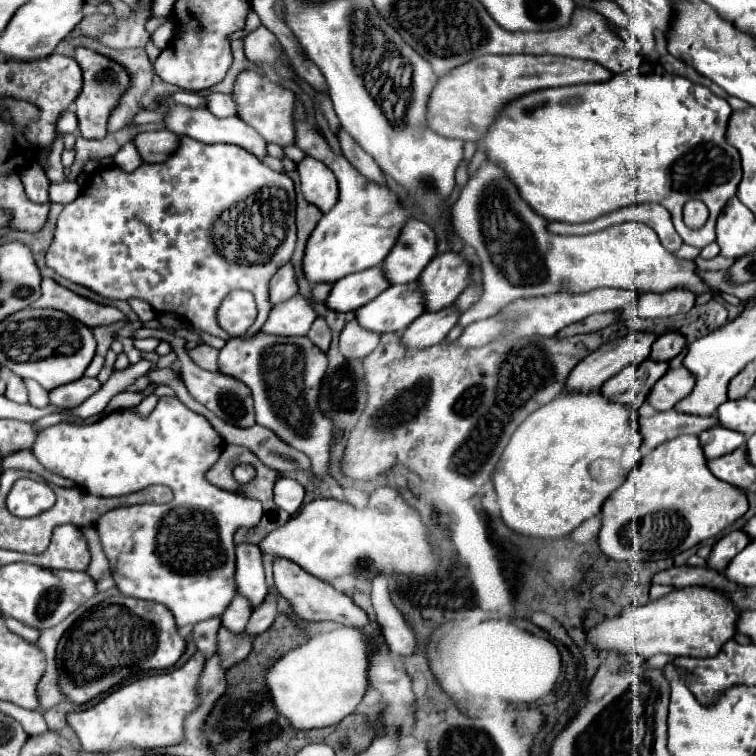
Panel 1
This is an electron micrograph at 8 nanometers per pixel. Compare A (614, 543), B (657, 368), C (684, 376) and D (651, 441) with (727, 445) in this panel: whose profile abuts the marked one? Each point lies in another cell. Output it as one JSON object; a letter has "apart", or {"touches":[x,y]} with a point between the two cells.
{"A":{"touches":[701,447]},"B":"apart","C":"apart","D":{"touches":[706,428]}}

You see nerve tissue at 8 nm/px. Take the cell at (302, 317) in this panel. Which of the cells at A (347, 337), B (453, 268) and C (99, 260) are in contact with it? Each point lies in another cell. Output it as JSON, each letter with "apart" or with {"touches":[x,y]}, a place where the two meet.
{"A":"apart","B":"apart","C":{"touches":[266,319]}}

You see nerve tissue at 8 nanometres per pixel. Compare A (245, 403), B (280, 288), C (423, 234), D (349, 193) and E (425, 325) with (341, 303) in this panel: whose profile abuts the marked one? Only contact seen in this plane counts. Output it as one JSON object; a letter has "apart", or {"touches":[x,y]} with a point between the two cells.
{"A":"apart","B":"apart","C":{"touches":[384,275]},"D":{"touches":[355,272]},"E":"apart"}

